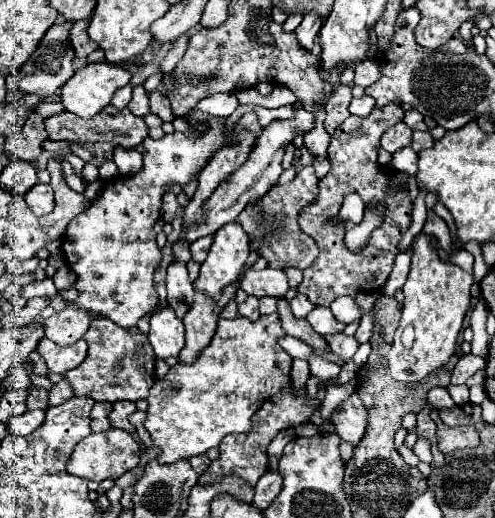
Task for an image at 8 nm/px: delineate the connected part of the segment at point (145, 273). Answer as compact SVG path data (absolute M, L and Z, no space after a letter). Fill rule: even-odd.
M191 111L187 121L189 135L175 131L161 139L143 139L145 153L141 171L129 177L115 177L119 179L117 183L107 183L91 207L81 211L67 227L61 249L69 267L77 273L75 287L81 295L61 313L45 319L45 335L51 341L61 346L79 341L89 328L85 311L99 311L129 329L157 307L159 295L153 285L153 275L161 263L161 249L157 247L153 225L161 217L161 199L173 185L189 185L217 151L233 147L233 133L225 135L225 117ZM201 125L207 125L203 133L199 133Z

